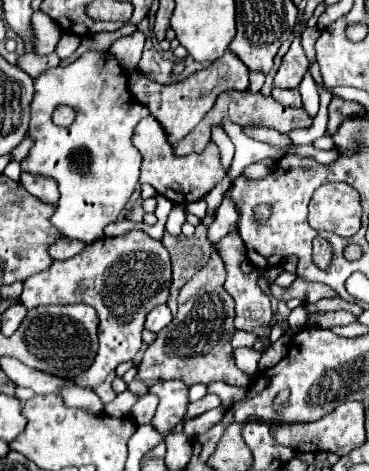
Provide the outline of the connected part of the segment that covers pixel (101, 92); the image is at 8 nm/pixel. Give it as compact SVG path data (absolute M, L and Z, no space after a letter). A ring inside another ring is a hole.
M106 50L106 52L84 52L76 62L68 64L66 68L50 68L42 72L34 80L34 100L30 104L30 128L28 138L34 140L30 152L20 162L22 172L38 174L38 176L50 176L56 180L60 190L60 200L56 206L56 212L50 216L50 222L58 232L66 238L76 238L86 244L92 244L94 240L102 238L102 230L106 224L116 222L118 214L130 200L140 174L140 152L132 144L132 134L138 122L146 116L150 116L150 110L134 100L128 90L128 76L126 70L120 66L118 58ZM58 106L70 106L76 112L76 118L70 126L62 128L52 122L52 112Z

